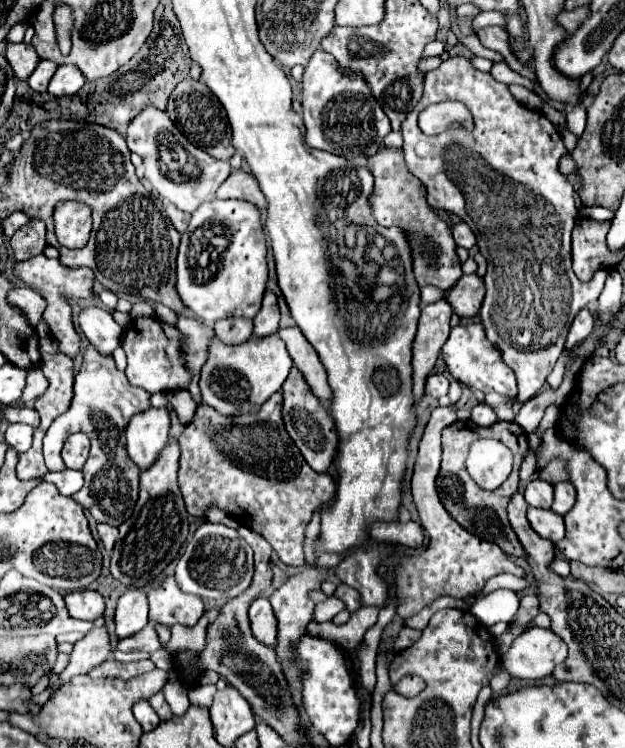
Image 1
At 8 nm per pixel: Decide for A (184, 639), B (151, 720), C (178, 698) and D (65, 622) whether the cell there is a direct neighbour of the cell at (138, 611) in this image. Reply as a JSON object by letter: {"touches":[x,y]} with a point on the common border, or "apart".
{"A":"apart","B":"apart","C":"apart","D":"apart"}

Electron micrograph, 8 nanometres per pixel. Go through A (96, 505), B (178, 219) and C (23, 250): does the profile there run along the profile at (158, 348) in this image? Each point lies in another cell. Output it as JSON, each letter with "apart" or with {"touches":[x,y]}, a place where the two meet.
{"A":{"touches":[134,384]},"B":"apart","C":"apart"}

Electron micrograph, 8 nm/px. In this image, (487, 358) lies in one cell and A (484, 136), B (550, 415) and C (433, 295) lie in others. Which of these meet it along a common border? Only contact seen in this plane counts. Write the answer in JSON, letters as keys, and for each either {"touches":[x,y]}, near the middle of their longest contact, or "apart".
{"A":{"touches":[501,356]},"B":"apart","C":"apart"}

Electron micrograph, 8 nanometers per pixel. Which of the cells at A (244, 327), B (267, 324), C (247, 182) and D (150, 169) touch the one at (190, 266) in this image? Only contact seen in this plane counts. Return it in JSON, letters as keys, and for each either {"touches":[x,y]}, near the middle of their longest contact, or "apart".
{"A":{"touches":[233,316]},"B":{"touches":[261,305]},"C":{"touches":[242,200]},"D":{"touches":[203,202]}}

